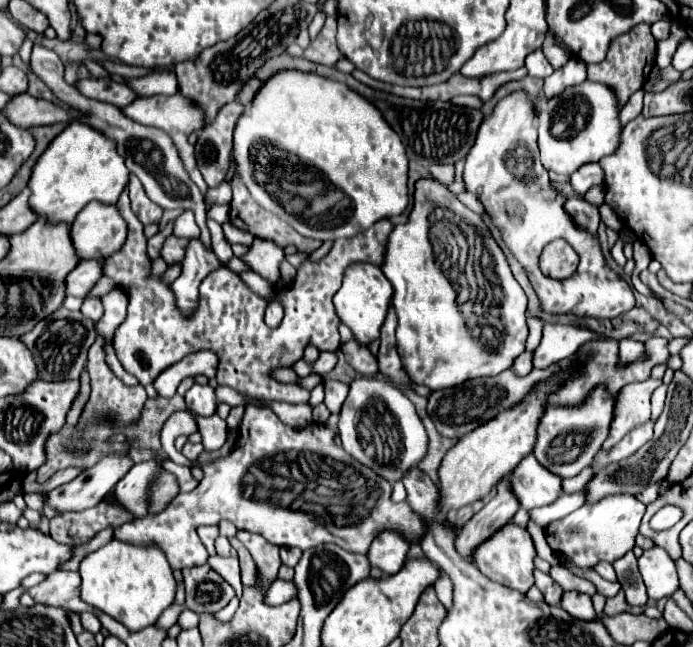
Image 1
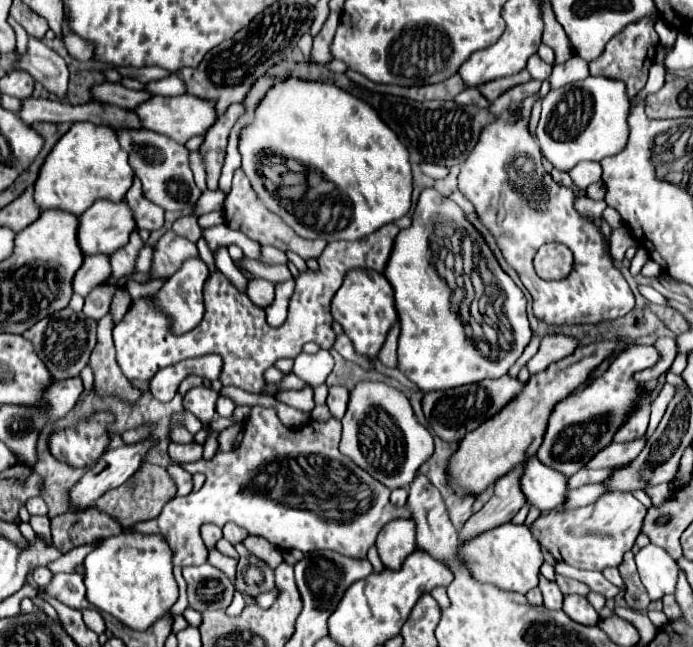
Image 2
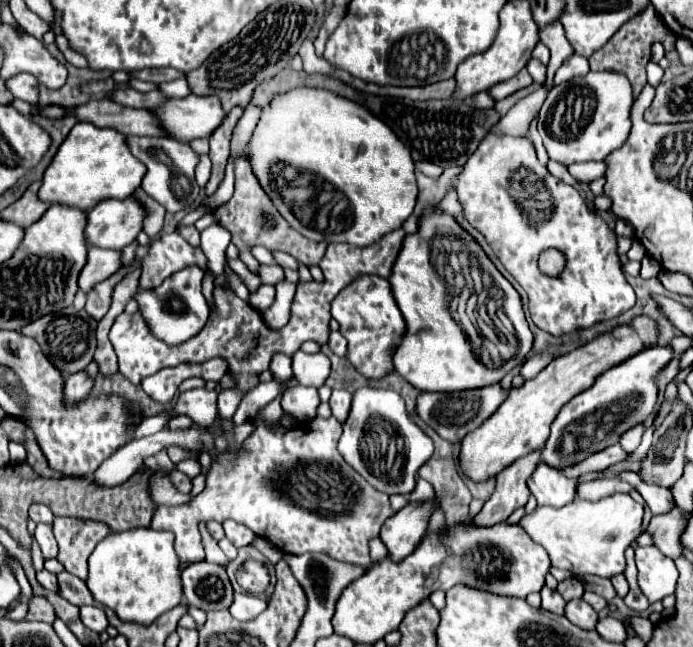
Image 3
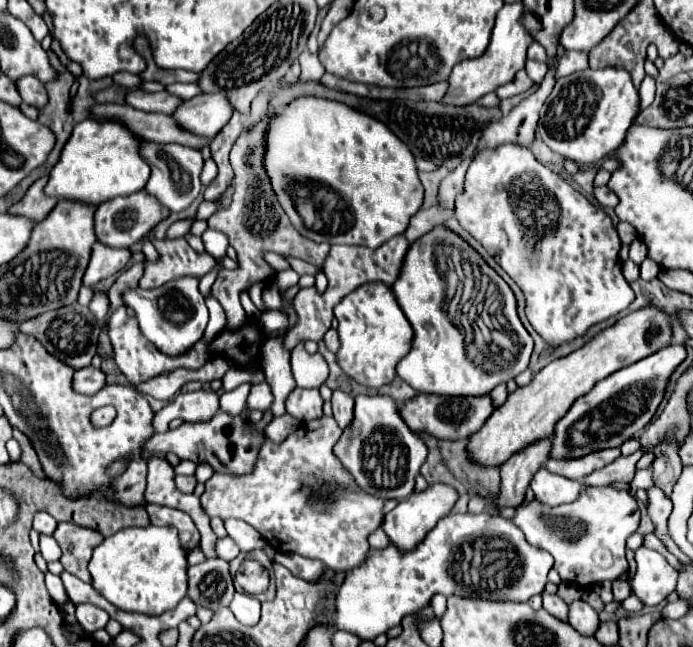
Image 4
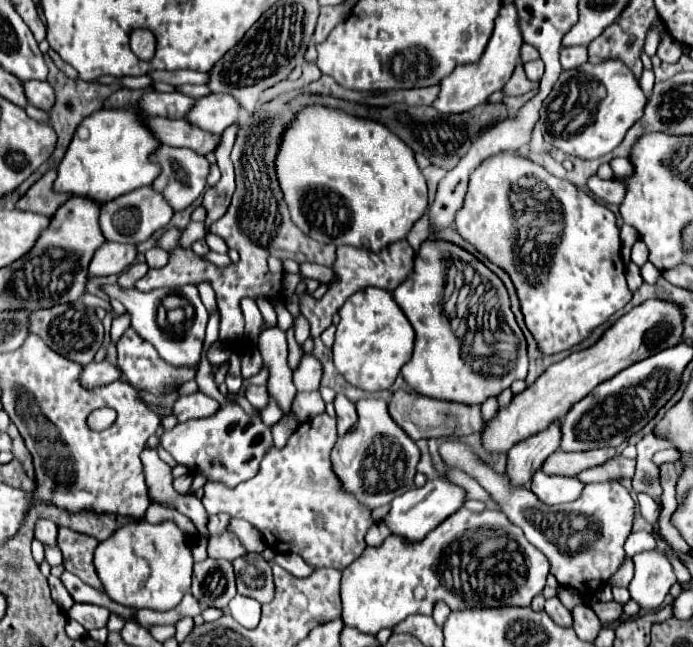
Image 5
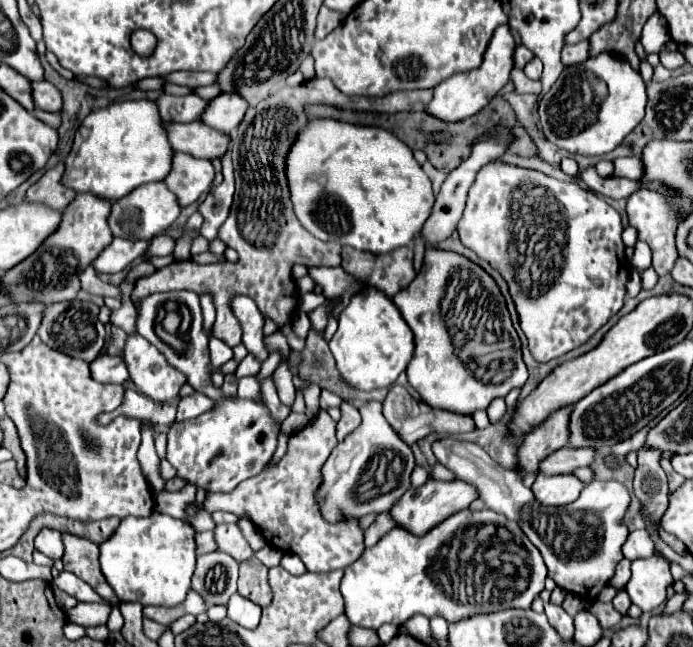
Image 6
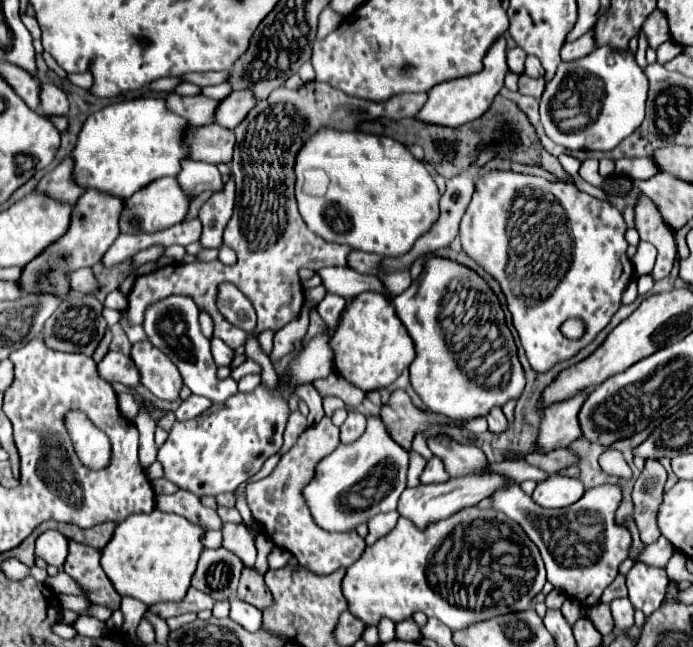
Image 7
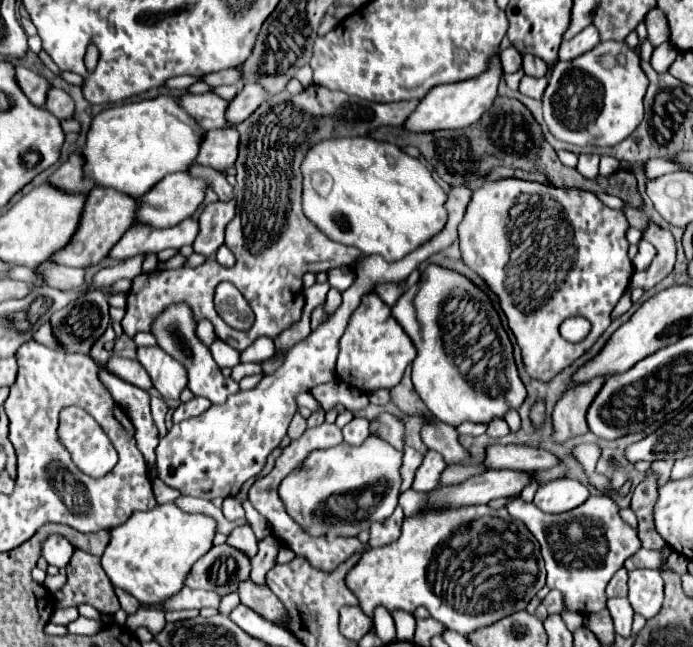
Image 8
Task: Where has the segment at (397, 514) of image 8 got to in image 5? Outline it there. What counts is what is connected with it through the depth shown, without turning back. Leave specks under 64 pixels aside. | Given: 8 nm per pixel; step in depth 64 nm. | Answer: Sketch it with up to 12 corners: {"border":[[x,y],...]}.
{"border":[[384,520],[374,524],[366,534],[368,546],[382,544],[388,534]]}

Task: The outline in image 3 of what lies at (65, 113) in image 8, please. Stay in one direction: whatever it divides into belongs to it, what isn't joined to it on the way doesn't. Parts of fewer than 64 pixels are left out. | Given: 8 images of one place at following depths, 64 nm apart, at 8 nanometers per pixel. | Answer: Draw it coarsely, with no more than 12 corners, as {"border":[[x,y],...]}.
{"border":[[14,76],[6,86],[16,98],[38,104],[38,80]]}

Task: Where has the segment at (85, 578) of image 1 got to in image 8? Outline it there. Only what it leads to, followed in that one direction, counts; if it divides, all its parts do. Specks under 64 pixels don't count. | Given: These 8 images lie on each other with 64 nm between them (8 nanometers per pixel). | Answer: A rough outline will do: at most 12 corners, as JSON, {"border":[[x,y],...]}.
{"border":[[176,504],[110,530],[102,568],[142,604],[184,586],[216,520]]}

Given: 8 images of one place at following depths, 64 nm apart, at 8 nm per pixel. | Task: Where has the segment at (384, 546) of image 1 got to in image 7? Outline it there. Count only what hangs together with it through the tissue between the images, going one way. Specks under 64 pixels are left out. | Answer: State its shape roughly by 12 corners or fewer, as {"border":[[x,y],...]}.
{"border":[[504,474],[406,488],[398,512],[424,528],[508,486]]}

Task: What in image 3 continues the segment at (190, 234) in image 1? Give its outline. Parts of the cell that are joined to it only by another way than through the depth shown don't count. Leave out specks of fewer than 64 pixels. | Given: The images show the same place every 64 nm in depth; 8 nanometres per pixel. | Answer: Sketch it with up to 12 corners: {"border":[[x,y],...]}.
{"border":[[194,226],[178,230],[190,246],[200,246],[200,232]]}

